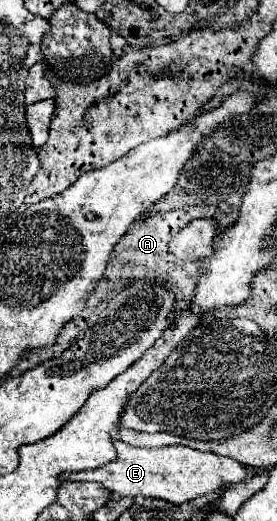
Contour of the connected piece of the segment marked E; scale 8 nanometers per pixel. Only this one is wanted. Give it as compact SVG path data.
M120 439L112 441L116 447L116 459L110 461L104 467L92 469L92 471L82 471L82 473L70 473L62 475L62 479L68 481L98 481L102 483L108 491L130 495L144 495L144 497L156 497L164 499L174 505L182 505L184 501L192 501L194 497L200 495L212 495L216 493L224 483L240 483L242 479L254 477L252 467L244 467L238 461L232 461L230 457L220 457L214 453L202 453L184 445L172 445L172 447L156 447L156 449L146 449L146 447L134 447L128 445Z

